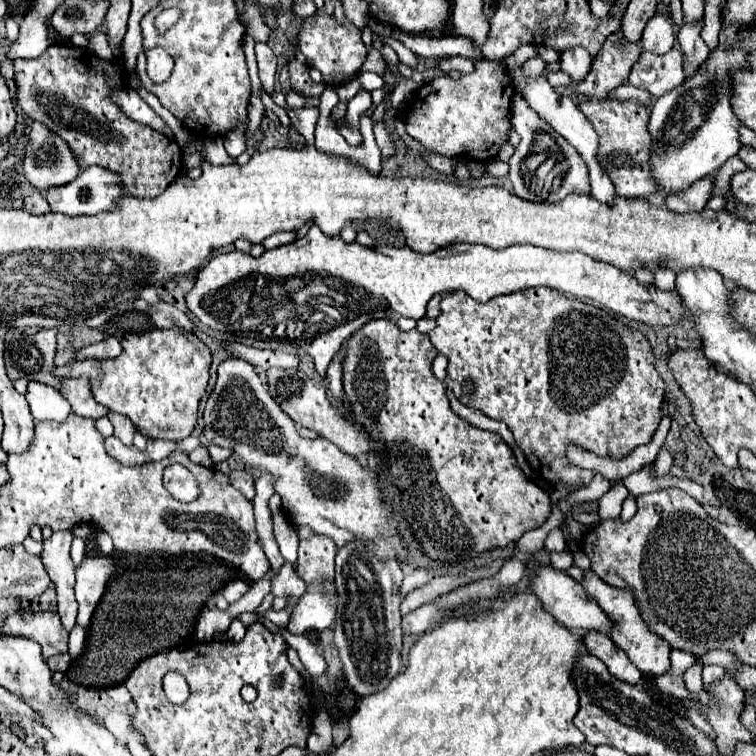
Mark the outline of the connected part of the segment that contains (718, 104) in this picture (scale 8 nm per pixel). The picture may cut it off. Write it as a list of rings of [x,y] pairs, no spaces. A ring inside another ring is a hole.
[[[734,46],[734,50],[716,48],[690,80],[652,104],[648,122],[652,134],[650,168],[654,182],[660,186],[660,194],[670,196],[684,192],[696,180],[720,170],[728,158],[738,154],[740,122],[730,106],[730,70],[738,68],[748,68],[746,52],[742,52],[740,46]]]

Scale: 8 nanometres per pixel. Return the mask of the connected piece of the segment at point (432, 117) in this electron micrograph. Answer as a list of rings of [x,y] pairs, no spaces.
[[[478,60],[474,62],[476,70],[468,76],[460,76],[458,80],[452,78],[434,78],[432,82],[424,84],[418,90],[414,108],[406,120],[406,132],[420,142],[422,146],[426,146],[426,150],[434,150],[436,154],[442,156],[464,156],[464,158],[474,158],[474,160],[488,160],[488,158],[496,158],[502,144],[508,142],[508,134],[510,134],[510,102],[514,96],[514,84],[512,78],[506,74],[504,66],[500,62],[492,62],[492,60]]]

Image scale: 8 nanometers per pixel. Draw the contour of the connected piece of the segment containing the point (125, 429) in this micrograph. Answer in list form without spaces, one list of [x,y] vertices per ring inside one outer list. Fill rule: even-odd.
[[[108,412],[108,418],[110,418],[112,426],[114,426],[114,436],[120,438],[124,444],[132,446],[132,436],[134,436],[136,428],[130,422],[130,418],[124,416],[124,414],[116,414],[116,412]]]

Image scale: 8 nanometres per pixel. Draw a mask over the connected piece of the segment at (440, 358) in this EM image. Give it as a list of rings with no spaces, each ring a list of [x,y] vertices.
[[[438,354],[436,358],[433,361],[432,364],[432,371],[434,372],[434,375],[440,379],[444,380],[446,377],[446,367],[448,364],[448,360],[445,356]]]

